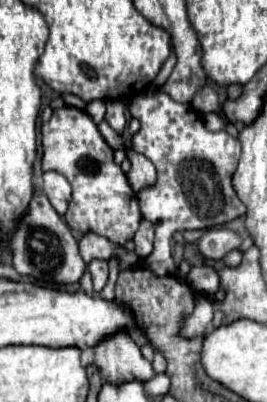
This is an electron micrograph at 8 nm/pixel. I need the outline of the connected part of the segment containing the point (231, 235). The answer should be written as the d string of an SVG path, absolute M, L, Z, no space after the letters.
M226 228L206 230L204 236L198 240L198 248L200 248L202 256L212 258L212 260L222 260L224 254L240 248L240 244L242 244L240 236L232 230L226 230Z

